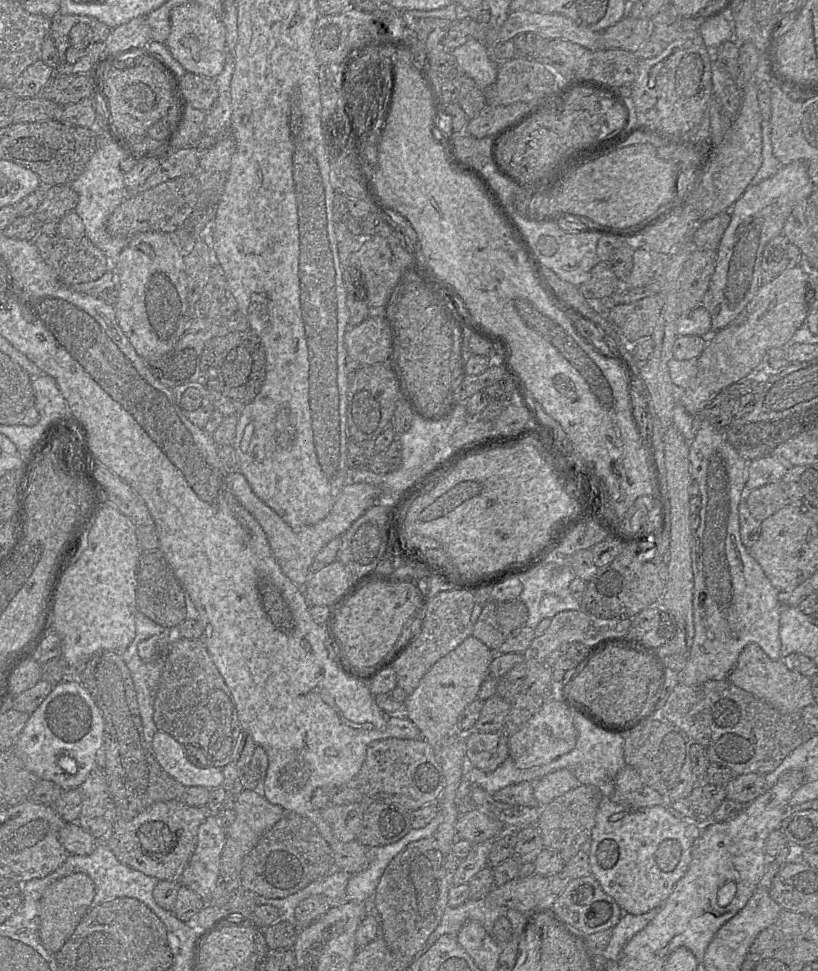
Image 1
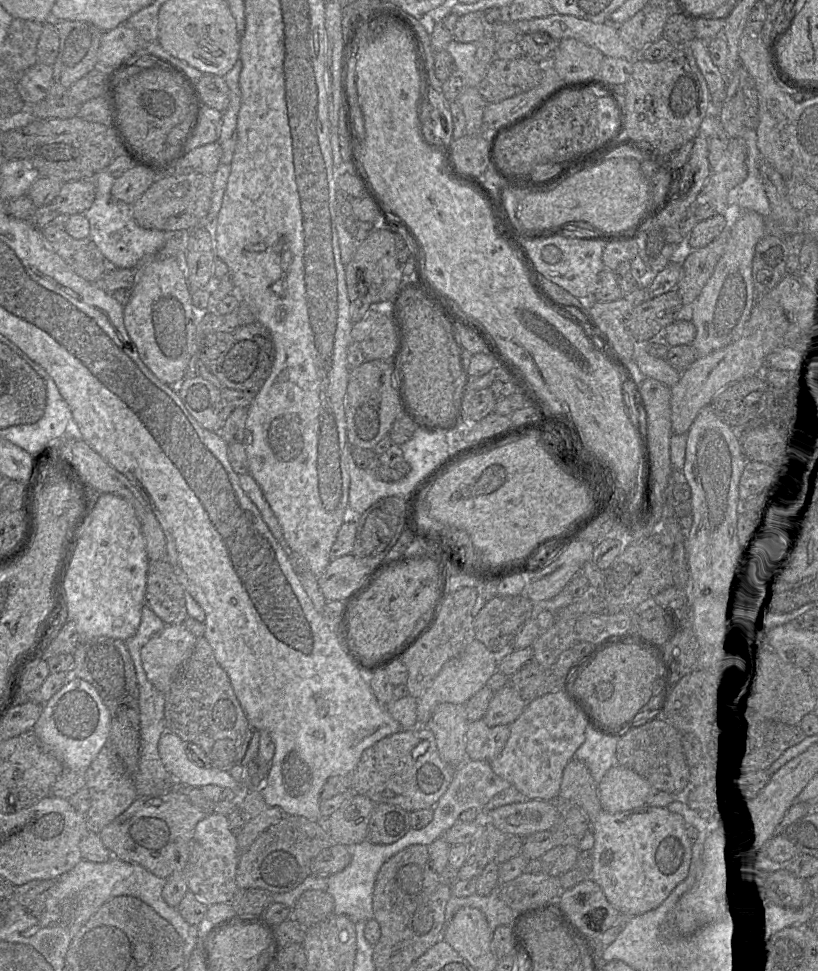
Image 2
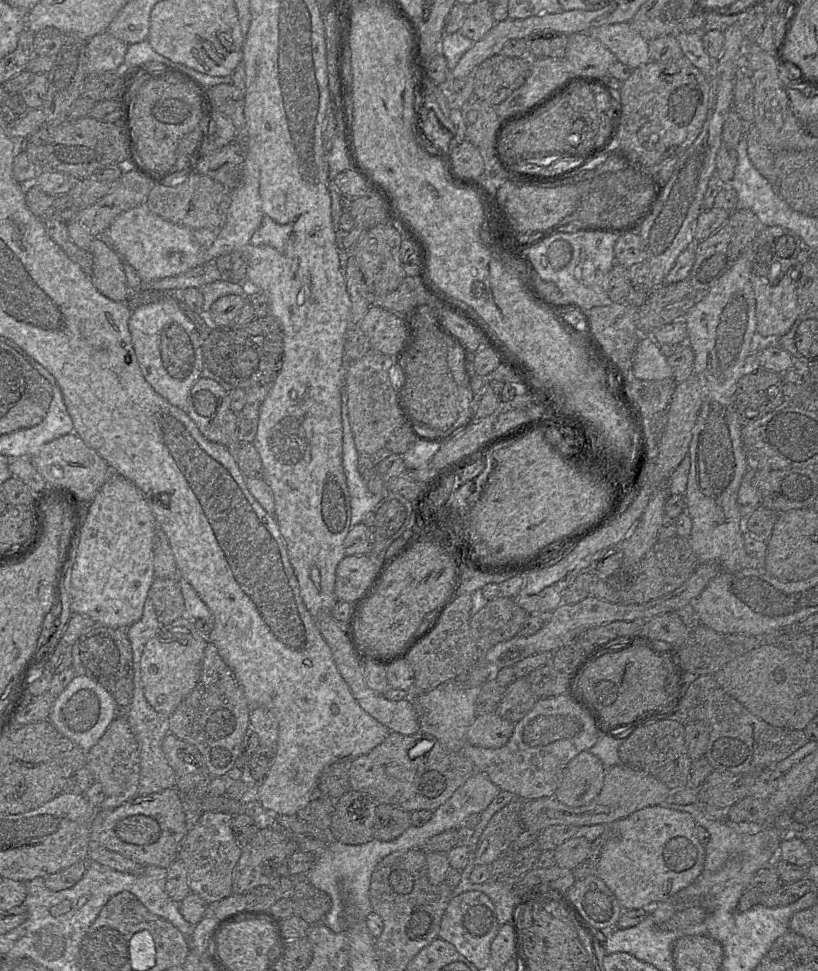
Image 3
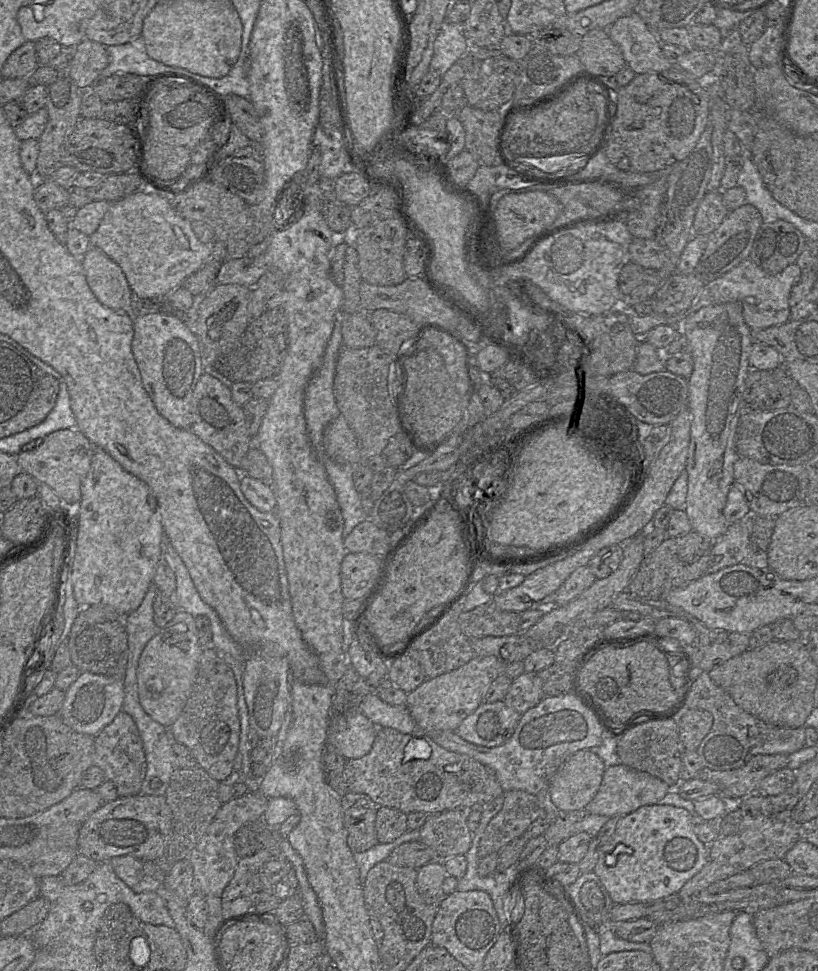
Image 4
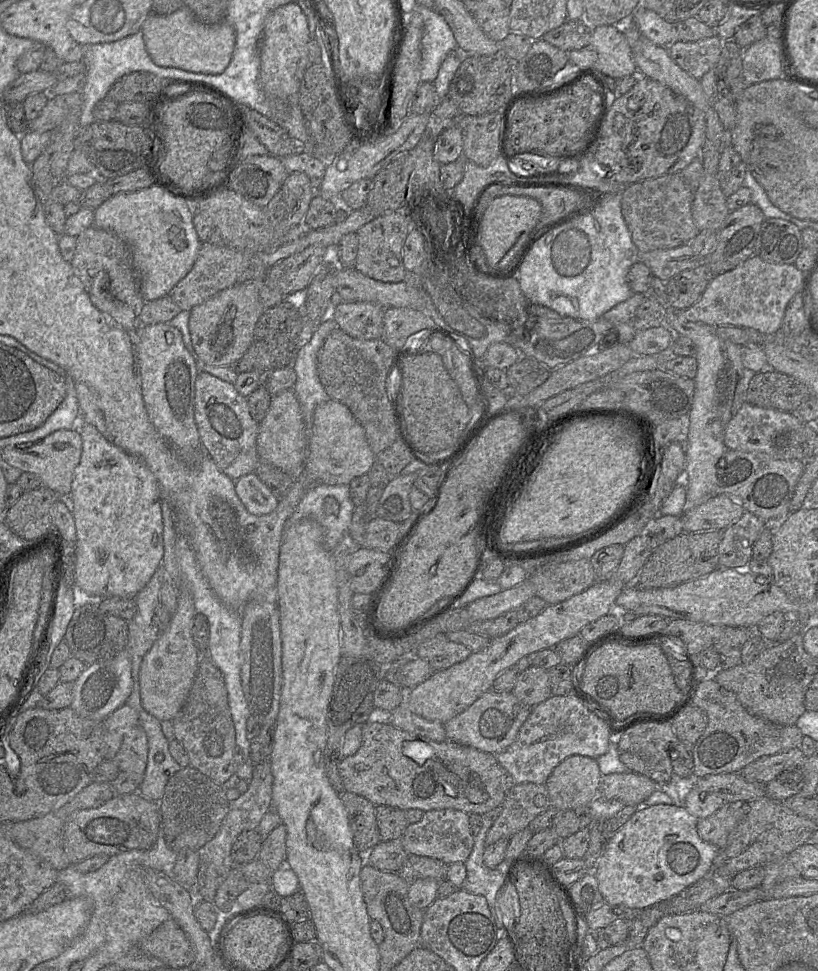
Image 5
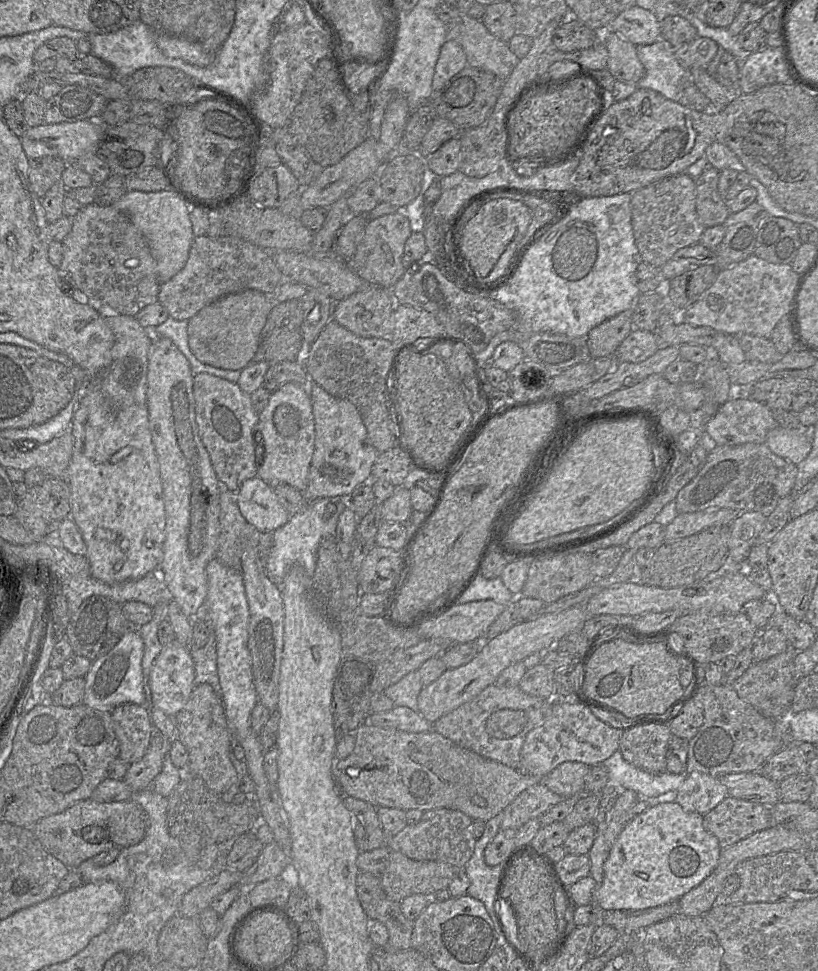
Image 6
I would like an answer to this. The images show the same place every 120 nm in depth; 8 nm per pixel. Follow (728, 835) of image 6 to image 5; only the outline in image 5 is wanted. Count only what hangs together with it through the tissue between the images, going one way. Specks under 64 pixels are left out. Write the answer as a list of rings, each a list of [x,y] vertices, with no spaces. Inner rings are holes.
[[[725,802],[710,816],[697,821],[699,837],[721,850],[727,842],[729,833],[746,814],[747,803]]]

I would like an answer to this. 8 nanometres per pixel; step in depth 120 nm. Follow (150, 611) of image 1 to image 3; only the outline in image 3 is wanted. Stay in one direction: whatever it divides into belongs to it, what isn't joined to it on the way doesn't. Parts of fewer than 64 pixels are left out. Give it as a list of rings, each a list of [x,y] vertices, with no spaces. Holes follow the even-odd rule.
[[[155,578],[148,597],[160,625],[168,625],[183,616],[184,599],[177,579]]]

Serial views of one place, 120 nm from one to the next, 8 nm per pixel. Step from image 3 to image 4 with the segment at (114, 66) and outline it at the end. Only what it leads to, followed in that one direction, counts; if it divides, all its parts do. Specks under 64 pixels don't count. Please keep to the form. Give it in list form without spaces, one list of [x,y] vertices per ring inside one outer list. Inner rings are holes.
[[[84,39],[72,51],[67,74],[79,88],[89,88],[108,63],[107,46]]]

